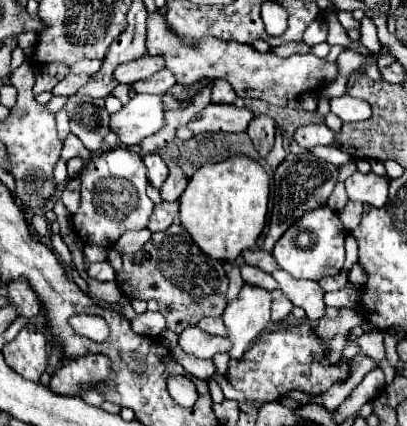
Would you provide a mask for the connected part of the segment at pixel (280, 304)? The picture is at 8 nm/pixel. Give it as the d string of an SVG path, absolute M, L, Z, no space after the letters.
M273 290L271 292L273 296L273 306L271 306L271 322L281 322L285 320L285 316L291 314L291 308L293 304L287 302L287 298L283 298L283 292L281 290Z

